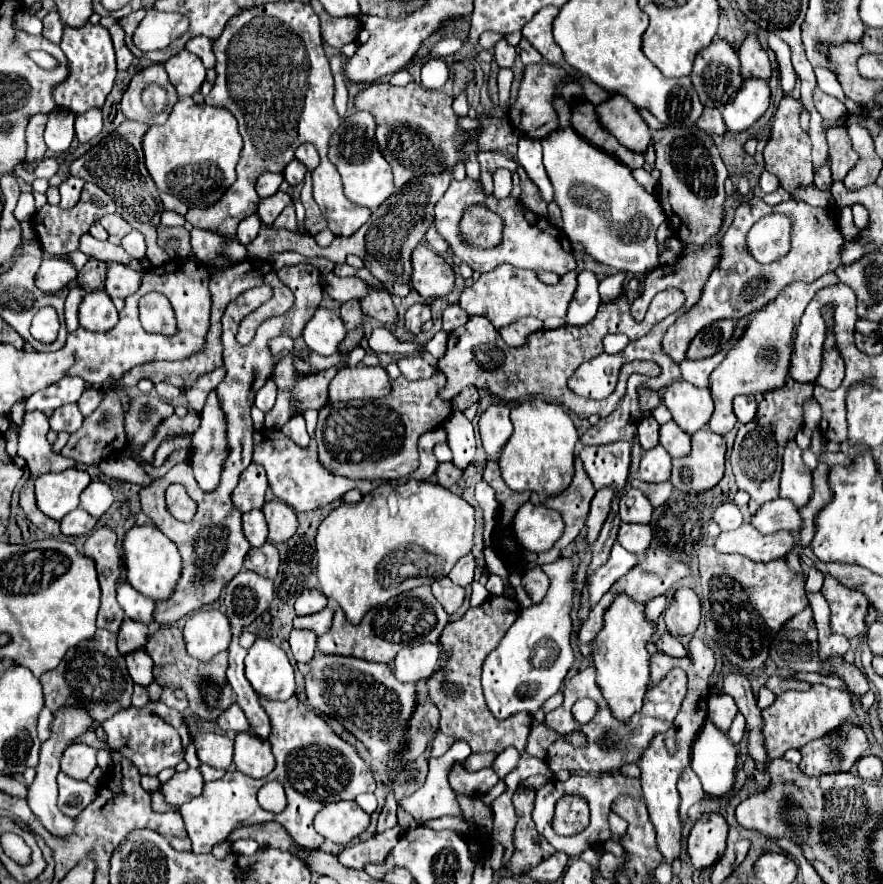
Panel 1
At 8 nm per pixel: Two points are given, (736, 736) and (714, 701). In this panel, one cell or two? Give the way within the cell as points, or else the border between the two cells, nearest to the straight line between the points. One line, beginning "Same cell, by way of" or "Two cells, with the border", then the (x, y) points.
Two cells, with the border (728, 734), (735, 716), (737, 715), (737, 713), (739, 713)

